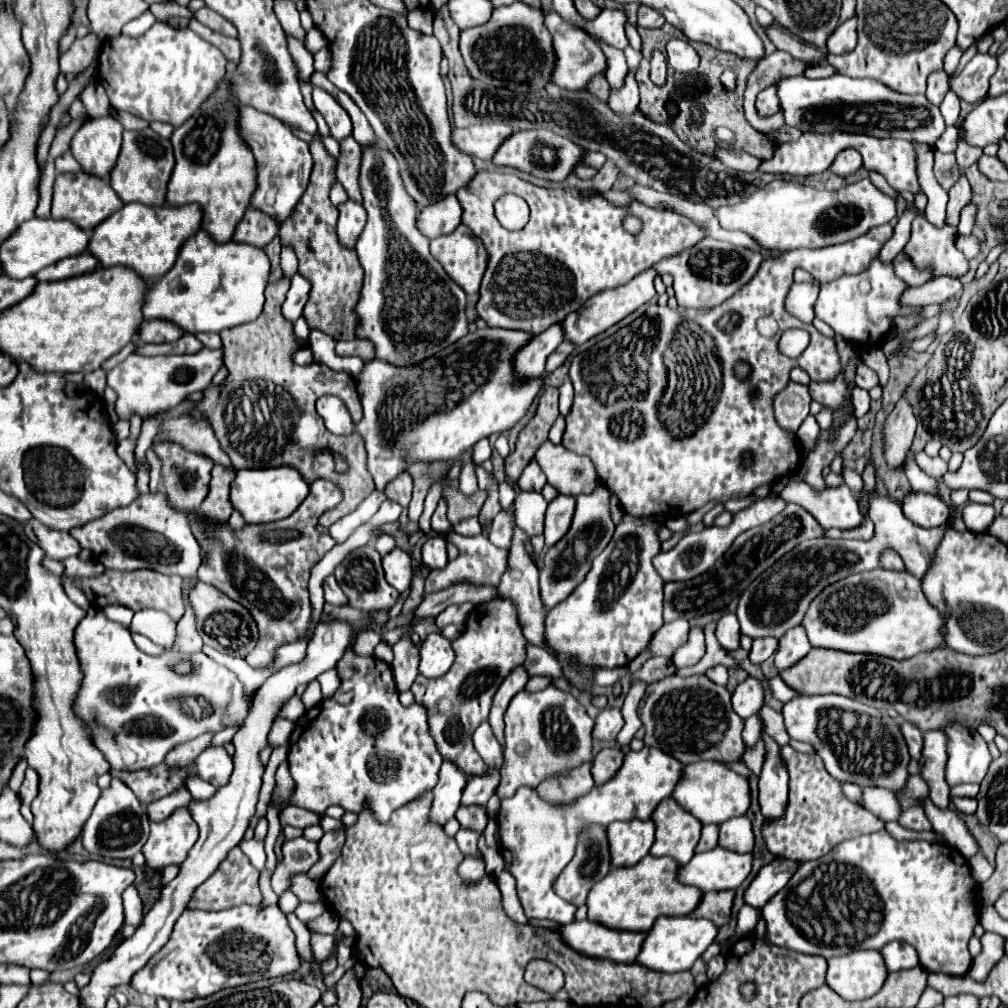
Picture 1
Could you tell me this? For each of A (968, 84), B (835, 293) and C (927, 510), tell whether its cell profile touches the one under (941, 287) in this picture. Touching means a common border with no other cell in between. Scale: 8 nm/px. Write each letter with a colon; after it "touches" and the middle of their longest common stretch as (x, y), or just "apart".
A: apart
B: touches (908, 304)
C: apart

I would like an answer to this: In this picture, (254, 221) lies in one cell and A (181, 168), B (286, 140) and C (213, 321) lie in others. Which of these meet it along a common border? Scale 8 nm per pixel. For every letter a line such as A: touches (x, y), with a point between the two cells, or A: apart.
A: touches (237, 223)
B: touches (265, 213)
C: touches (247, 244)

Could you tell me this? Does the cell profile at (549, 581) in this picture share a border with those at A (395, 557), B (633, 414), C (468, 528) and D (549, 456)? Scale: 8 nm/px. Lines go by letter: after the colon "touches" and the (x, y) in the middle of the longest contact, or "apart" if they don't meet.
A: apart
B: touches (606, 487)
C: apart
D: touches (588, 492)

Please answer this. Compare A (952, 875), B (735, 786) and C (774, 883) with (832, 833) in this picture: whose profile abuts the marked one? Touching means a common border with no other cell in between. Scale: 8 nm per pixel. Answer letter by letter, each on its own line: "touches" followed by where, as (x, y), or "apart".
A: touches (839, 843)
B: apart
C: touches (788, 859)

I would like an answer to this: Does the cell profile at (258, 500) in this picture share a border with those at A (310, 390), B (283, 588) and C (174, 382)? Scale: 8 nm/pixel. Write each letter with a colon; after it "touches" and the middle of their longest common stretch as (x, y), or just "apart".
A: touches (278, 466)
B: touches (286, 516)
C: apart

